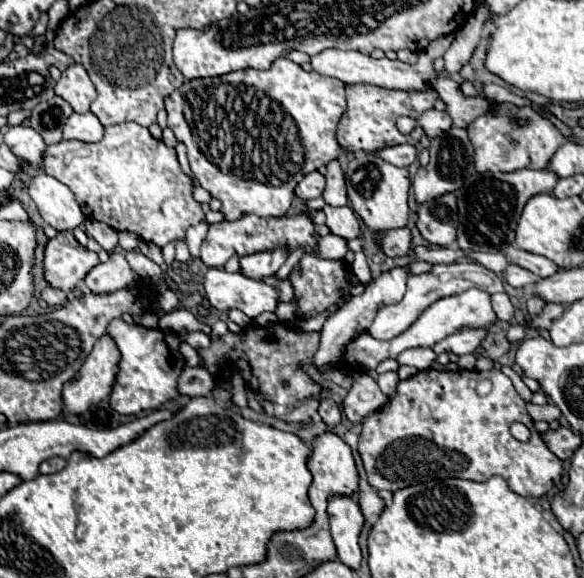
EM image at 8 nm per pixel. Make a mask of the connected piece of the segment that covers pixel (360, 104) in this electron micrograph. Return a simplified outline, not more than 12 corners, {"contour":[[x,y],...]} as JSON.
{"contour":[[347,85],[337,141],[347,153],[417,145],[423,129],[401,135],[395,119],[419,119],[437,101],[409,93]]}

